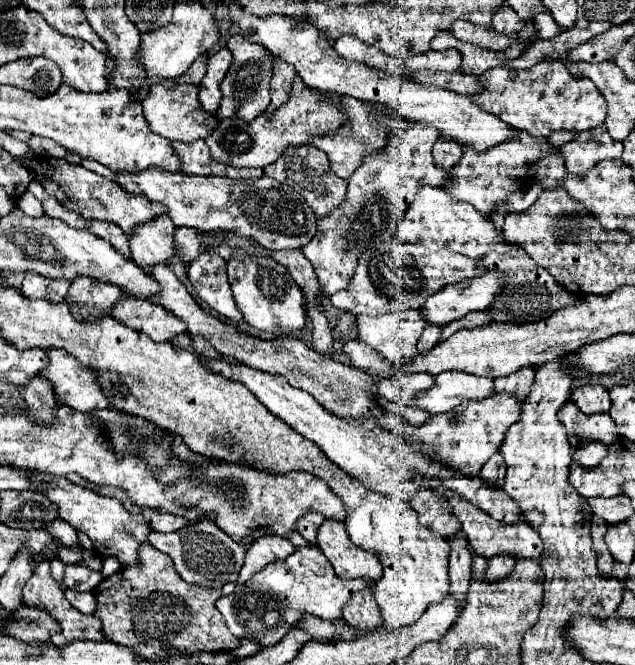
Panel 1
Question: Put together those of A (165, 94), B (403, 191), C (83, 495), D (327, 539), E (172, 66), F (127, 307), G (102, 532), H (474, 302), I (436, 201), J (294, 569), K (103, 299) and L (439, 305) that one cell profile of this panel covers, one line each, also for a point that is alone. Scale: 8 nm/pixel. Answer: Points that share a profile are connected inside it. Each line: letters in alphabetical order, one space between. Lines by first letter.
A
B
C G
D
E
F
H L
I
J
K

